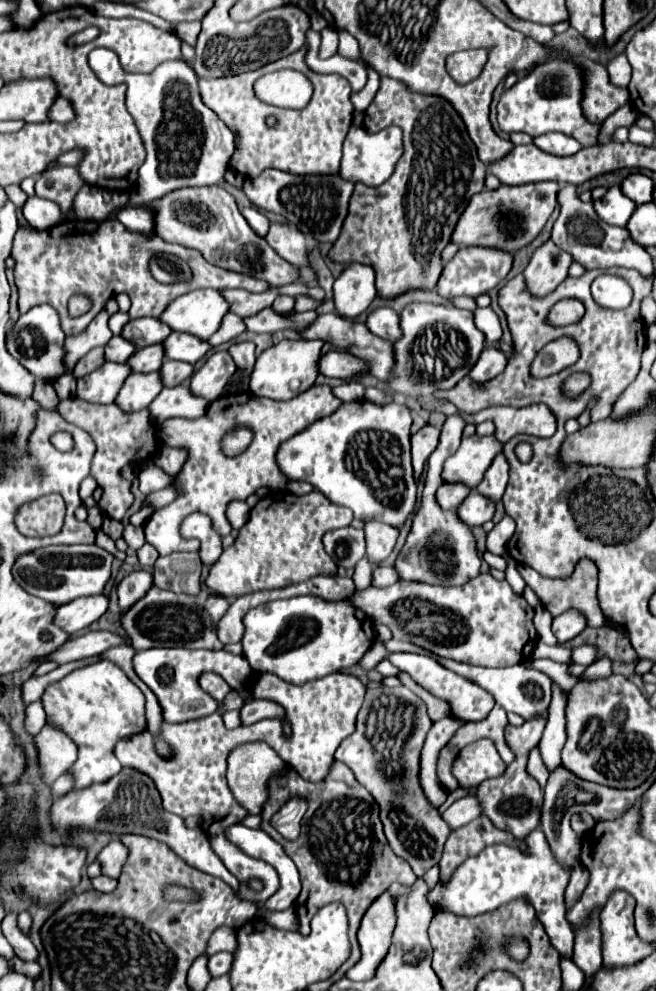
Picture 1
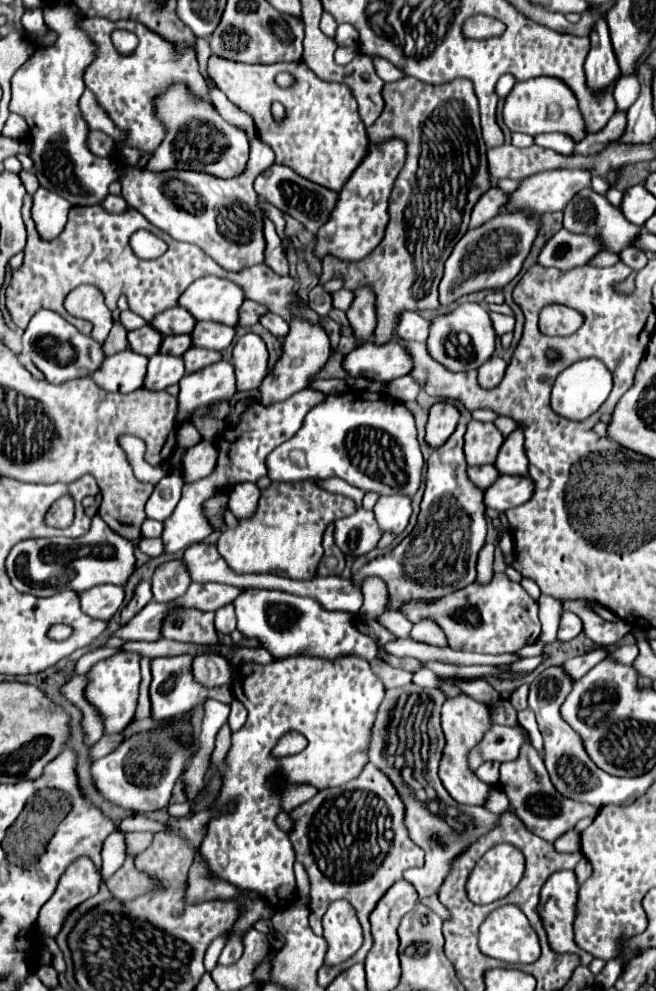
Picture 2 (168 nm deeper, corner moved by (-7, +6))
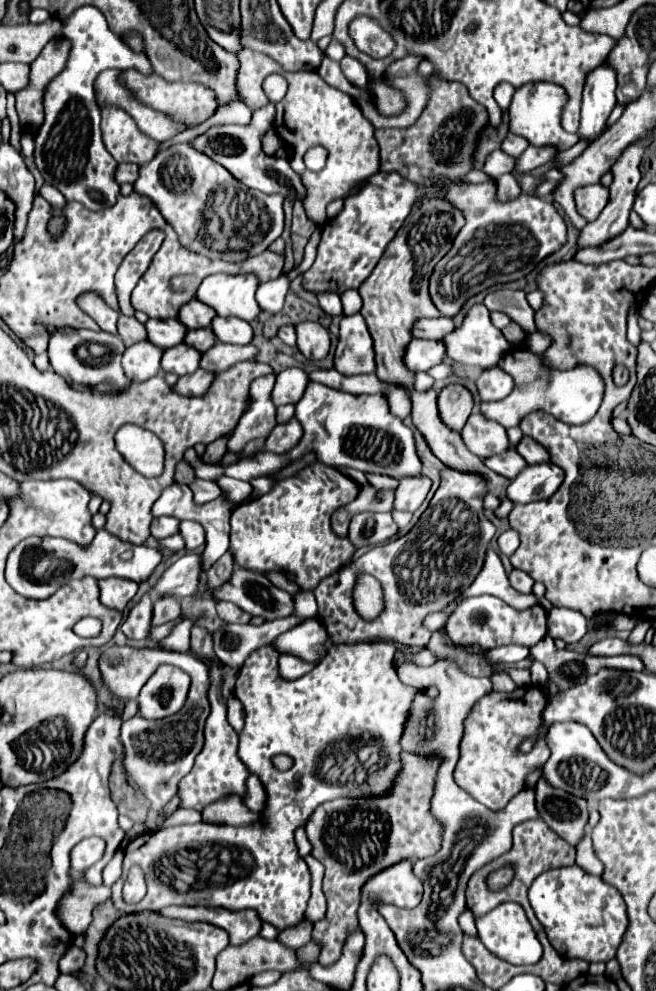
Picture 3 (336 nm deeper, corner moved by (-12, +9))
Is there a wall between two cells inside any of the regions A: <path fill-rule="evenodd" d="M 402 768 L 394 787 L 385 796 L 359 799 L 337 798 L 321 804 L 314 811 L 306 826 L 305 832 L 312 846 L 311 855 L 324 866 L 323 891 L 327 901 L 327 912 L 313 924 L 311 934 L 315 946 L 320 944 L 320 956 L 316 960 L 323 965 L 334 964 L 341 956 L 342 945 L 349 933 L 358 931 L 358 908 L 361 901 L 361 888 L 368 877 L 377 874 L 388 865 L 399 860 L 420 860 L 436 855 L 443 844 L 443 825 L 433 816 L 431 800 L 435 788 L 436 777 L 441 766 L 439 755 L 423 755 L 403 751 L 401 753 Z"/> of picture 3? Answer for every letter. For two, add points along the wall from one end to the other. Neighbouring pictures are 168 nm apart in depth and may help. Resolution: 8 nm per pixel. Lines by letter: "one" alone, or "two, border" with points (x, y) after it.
A: one

